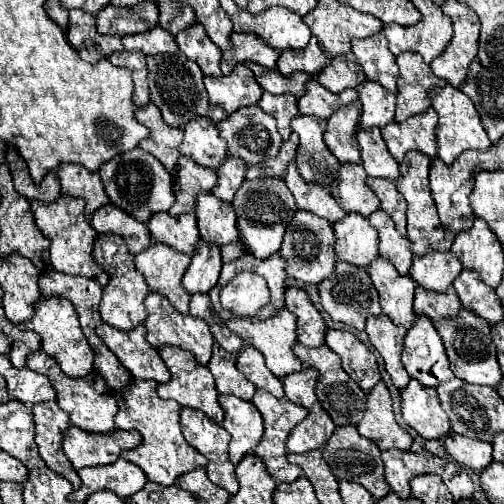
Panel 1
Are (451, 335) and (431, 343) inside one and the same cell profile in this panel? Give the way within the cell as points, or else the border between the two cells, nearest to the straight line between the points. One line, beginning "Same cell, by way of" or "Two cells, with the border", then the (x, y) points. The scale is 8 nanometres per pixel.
Two cells, with the border (434, 323), (445, 345), (450, 369), (454, 377)

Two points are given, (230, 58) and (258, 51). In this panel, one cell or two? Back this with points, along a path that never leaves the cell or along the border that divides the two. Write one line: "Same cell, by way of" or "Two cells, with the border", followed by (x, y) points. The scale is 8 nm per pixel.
Same cell, by way of (244, 50)

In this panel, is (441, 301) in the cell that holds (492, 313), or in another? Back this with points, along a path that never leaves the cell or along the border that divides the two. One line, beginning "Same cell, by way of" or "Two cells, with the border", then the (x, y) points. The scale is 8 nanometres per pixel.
Two cells, with the border (453, 285), (455, 287), (455, 290), (457, 291), (457, 294), (459, 295), (459, 300), (462, 307)

